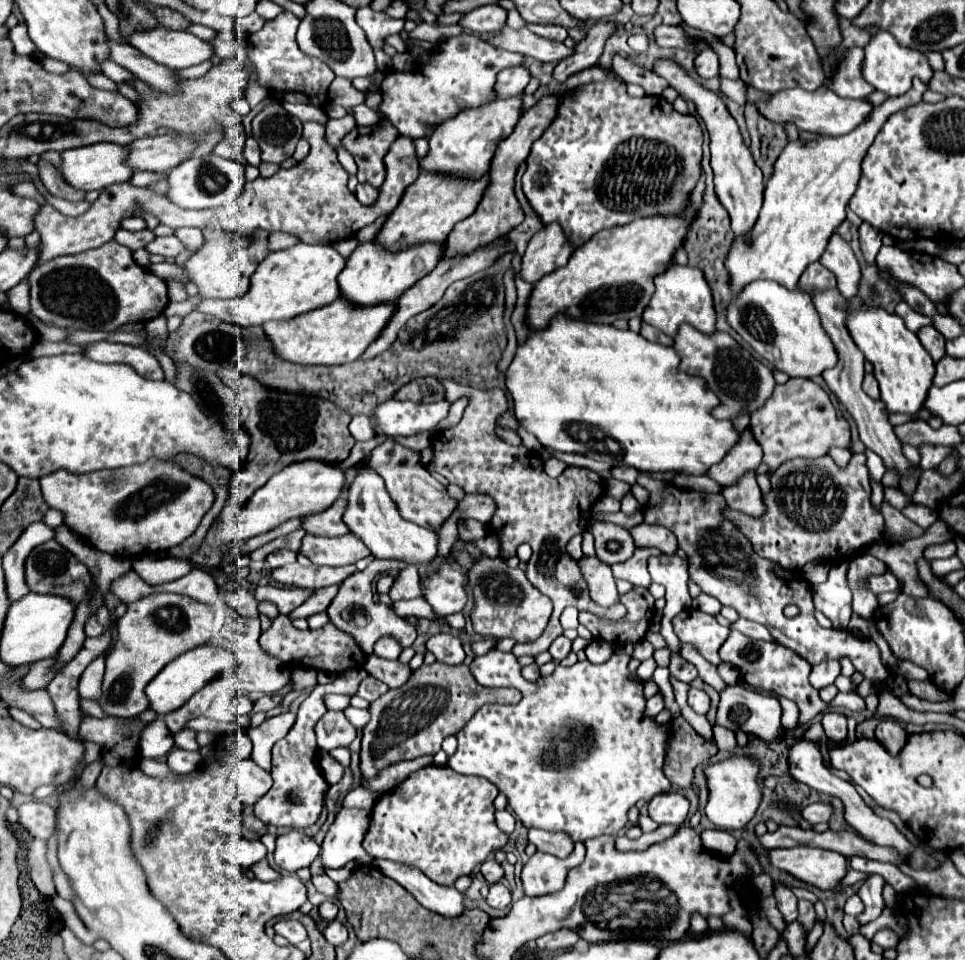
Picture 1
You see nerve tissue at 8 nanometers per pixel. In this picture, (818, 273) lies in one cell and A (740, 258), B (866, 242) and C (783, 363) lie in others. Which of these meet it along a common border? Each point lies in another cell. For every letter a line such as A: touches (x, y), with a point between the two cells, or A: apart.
A: touches (804, 270)
B: apart
C: touches (803, 290)

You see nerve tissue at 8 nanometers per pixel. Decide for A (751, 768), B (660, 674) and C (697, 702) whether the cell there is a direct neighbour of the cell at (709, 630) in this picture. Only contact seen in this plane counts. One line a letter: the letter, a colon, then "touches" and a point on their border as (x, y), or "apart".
A: apart
B: apart
C: apart

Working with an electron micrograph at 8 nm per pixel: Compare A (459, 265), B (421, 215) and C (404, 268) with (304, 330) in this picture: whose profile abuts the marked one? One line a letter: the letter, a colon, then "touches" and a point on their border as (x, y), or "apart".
A: touches (380, 332)
B: apart
C: touches (364, 306)

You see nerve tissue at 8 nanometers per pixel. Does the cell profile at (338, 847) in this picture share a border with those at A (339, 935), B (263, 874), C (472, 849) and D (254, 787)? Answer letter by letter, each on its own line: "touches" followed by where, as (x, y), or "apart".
A: apart
B: apart
C: touches (363, 837)
D: apart

